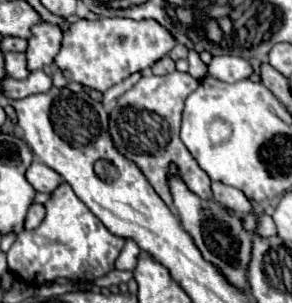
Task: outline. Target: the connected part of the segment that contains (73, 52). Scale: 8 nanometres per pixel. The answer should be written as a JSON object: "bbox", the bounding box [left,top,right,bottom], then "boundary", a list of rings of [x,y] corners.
{"bbox":[54,19,176,93],"boundary":[[[72,19],[68,29],[62,33],[62,45],[54,63],[66,79],[104,93],[112,85],[128,79],[132,73],[152,67],[156,61],[166,57],[174,45],[176,41],[172,35],[152,19]]]}

